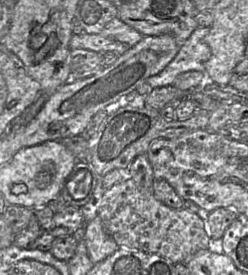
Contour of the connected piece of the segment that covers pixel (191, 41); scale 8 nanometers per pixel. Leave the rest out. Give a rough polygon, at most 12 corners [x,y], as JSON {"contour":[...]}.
{"contour":[[197,27],[176,57],[145,82],[172,86],[182,73],[205,73],[208,27]]}

